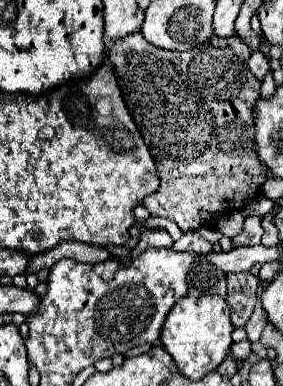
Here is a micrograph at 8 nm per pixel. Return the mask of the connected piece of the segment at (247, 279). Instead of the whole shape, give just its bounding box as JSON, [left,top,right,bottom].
[227,273,259,327]

